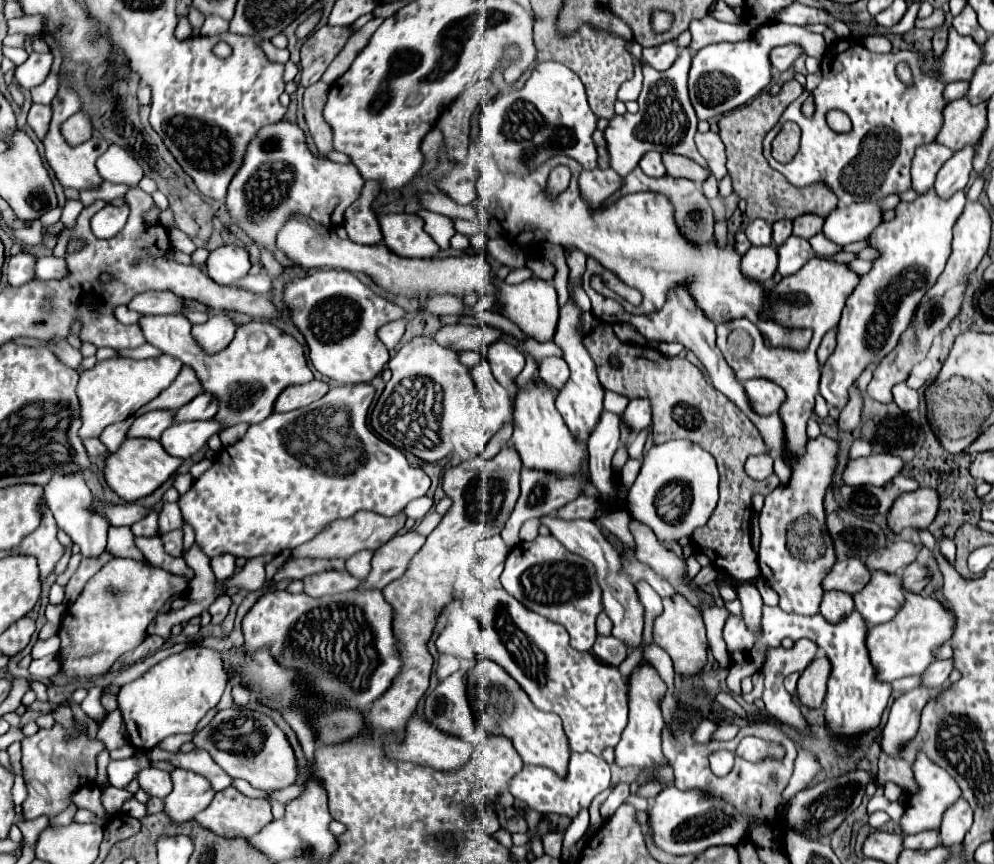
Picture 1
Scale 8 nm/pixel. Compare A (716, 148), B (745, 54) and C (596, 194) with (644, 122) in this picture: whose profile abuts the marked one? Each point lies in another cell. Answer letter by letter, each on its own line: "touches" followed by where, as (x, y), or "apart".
A: touches (698, 150)
B: touches (687, 86)
C: touches (616, 172)

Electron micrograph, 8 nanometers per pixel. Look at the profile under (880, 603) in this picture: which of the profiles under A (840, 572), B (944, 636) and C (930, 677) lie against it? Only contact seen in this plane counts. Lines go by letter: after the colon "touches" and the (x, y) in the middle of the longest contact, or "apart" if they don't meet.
A: touches (865, 585)
B: touches (894, 616)
C: apart

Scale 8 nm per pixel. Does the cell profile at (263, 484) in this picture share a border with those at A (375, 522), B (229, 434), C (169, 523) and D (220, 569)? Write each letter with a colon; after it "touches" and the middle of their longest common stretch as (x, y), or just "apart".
A: touches (346, 518)
B: touches (237, 439)
C: touches (180, 511)
D: touches (225, 553)

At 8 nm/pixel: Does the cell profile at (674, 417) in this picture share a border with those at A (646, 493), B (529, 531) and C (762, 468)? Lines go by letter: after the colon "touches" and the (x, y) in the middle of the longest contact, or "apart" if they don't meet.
A: touches (717, 470)
B: apart
C: touches (749, 474)

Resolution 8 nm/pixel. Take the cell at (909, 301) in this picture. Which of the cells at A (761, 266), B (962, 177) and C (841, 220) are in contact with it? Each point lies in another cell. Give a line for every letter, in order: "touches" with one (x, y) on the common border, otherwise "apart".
A: apart
B: touches (943, 197)
C: touches (874, 230)

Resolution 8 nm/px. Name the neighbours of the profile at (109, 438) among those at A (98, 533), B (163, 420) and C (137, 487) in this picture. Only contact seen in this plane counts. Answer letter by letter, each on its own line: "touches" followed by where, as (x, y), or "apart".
A: apart
B: touches (130, 426)
C: touches (120, 446)

